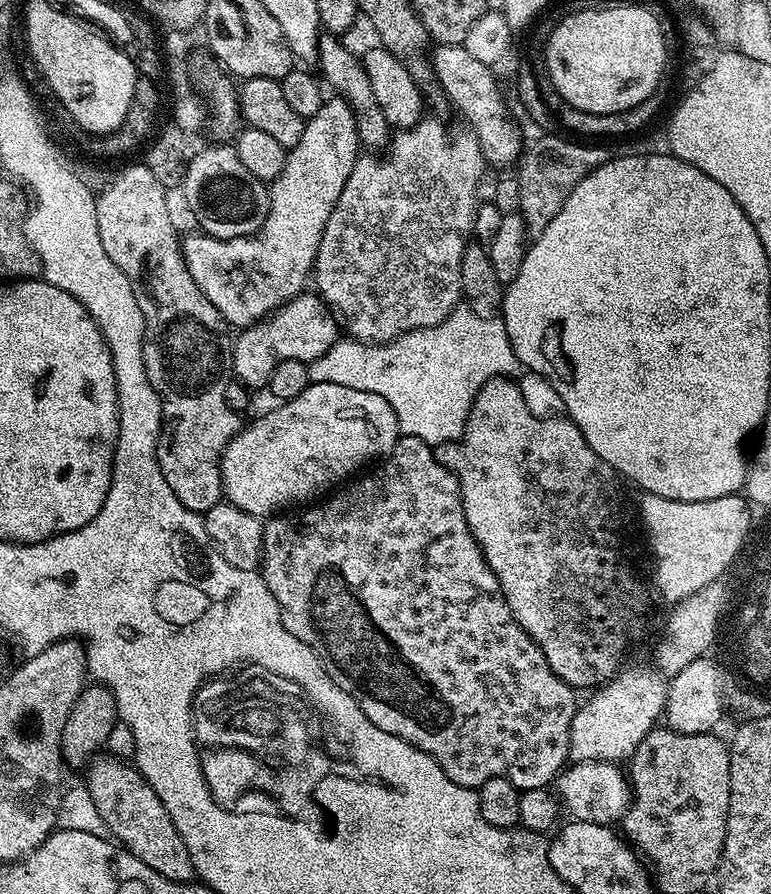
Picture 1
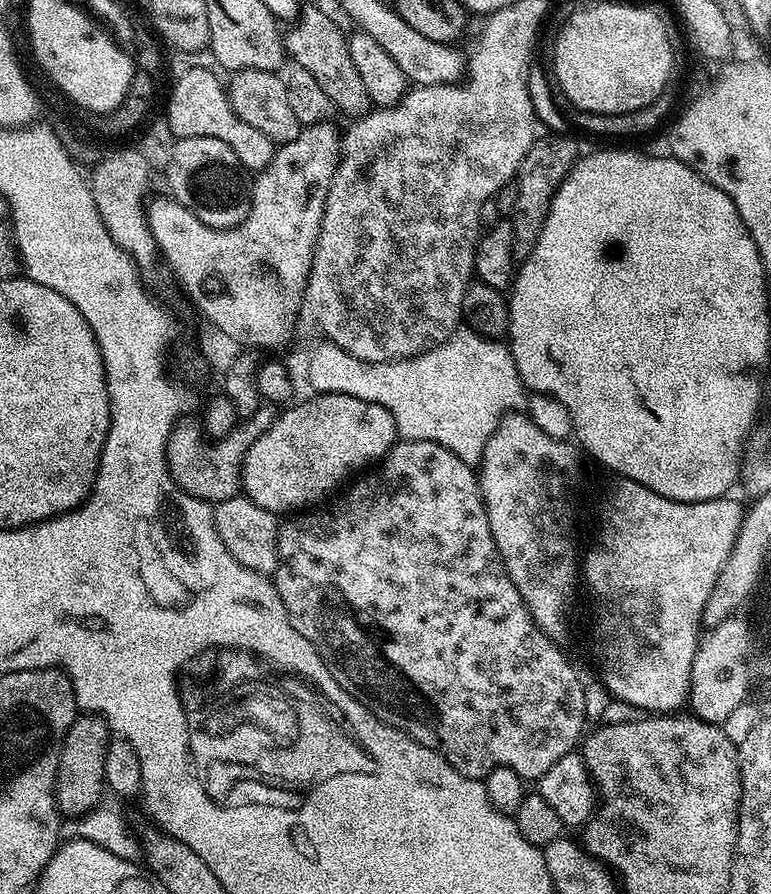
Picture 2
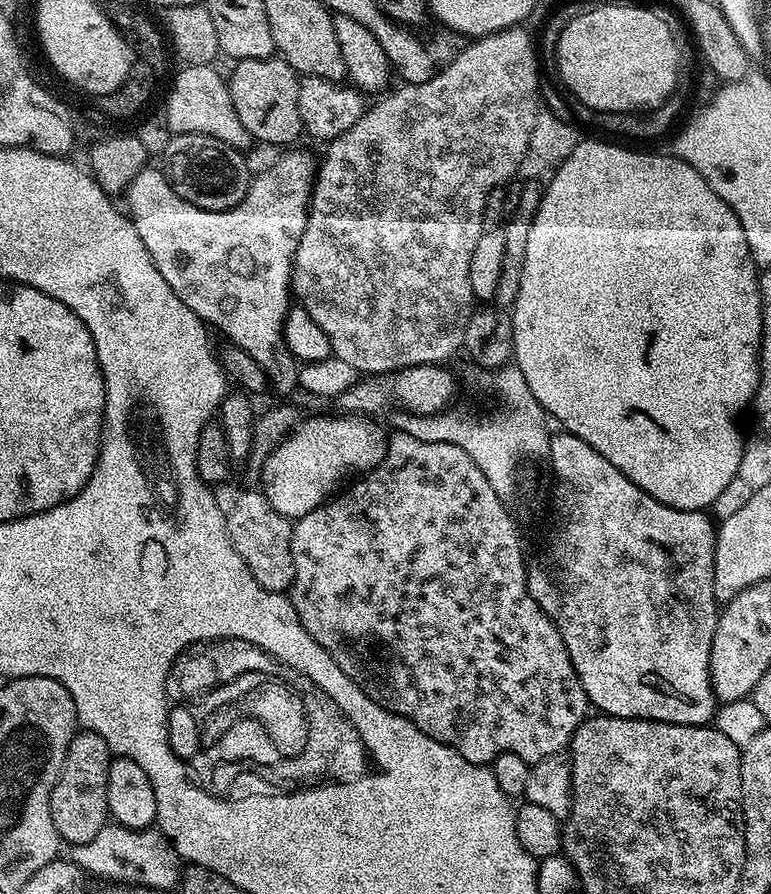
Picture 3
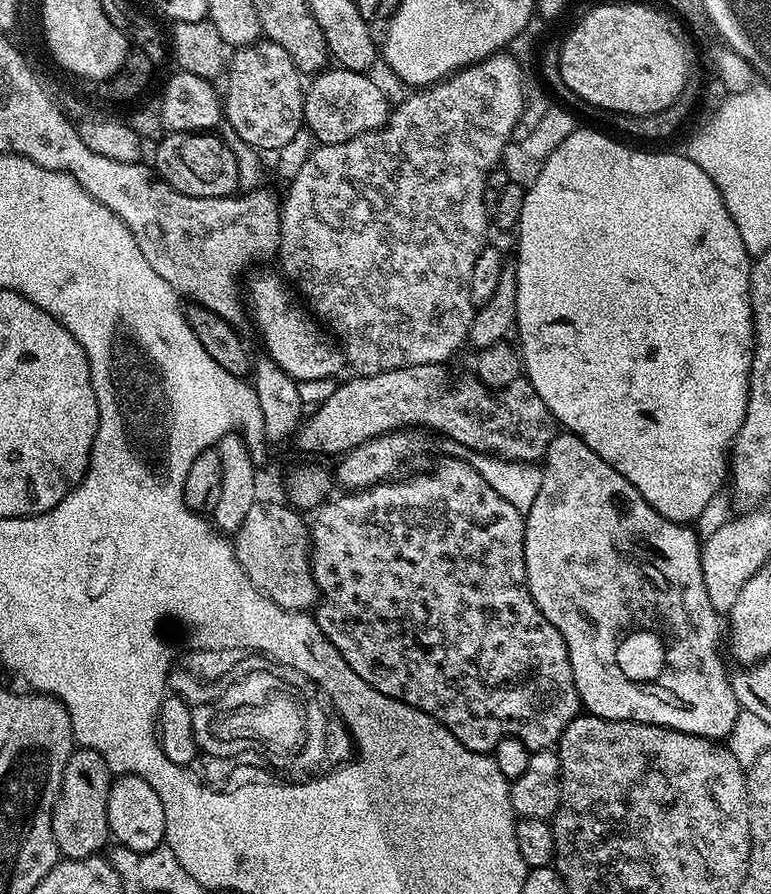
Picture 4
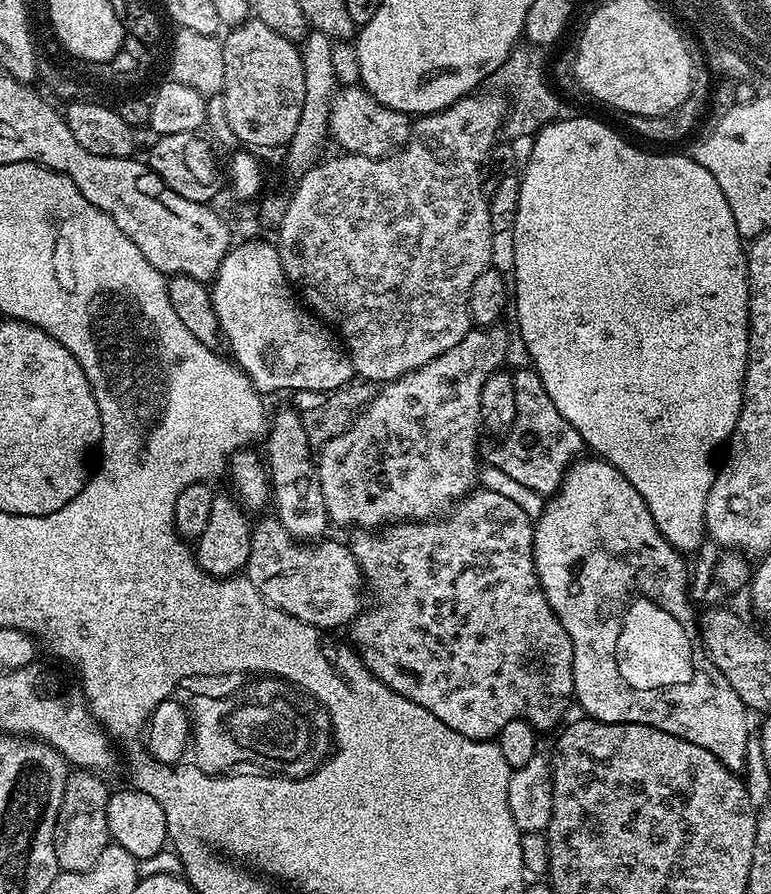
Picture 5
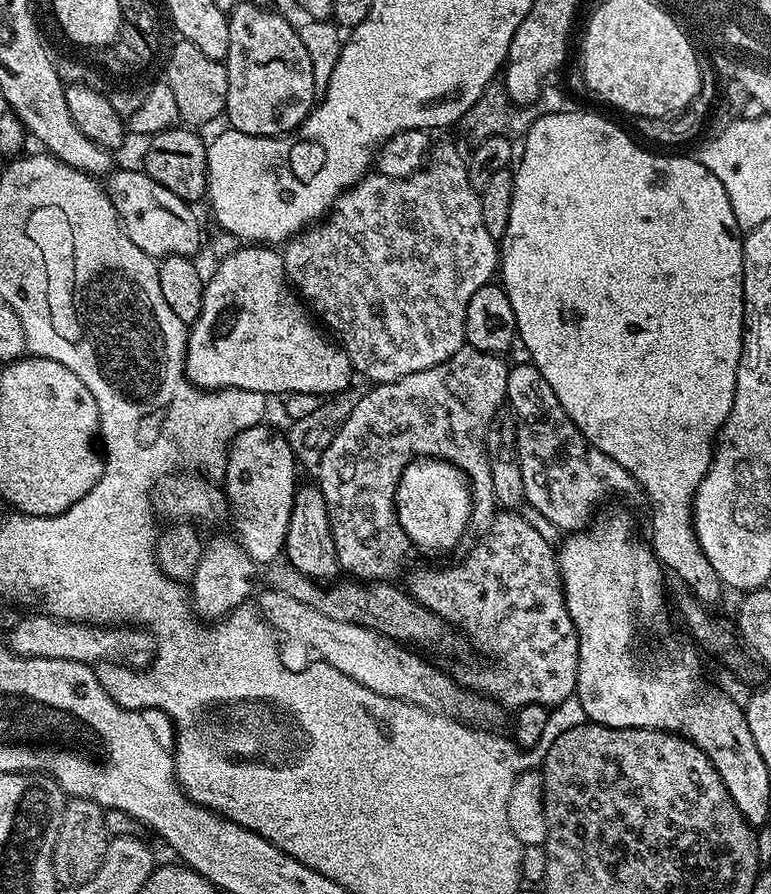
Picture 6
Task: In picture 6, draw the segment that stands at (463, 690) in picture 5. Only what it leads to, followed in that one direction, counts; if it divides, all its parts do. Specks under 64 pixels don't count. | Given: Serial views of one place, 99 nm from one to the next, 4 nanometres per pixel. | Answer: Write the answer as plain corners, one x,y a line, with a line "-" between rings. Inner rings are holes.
516,510
497,511
485,532
488,533
457,564
448,564
445,568
414,569
408,576
406,591
463,634
469,645
472,643
482,655
492,659
489,664
480,664
459,673
458,679
465,688
495,700
505,710
531,704
555,709
555,704
573,699
578,682
578,634
570,610
566,608
560,567
556,561
557,549

